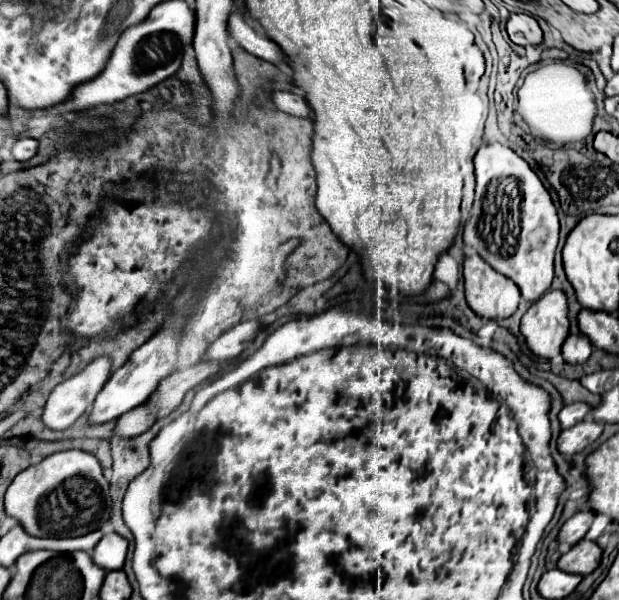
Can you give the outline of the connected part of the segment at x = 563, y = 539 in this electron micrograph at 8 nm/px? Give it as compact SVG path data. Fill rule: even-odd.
M588 509L576 513L574 517L570 517L570 519L560 527L556 541L558 541L558 543L564 543L564 545L568 545L568 547L576 545L576 543L584 537L584 533L588 531L588 527L590 527L590 523L594 521L594 517L596 517L596 515L594 515L592 511L588 511Z

